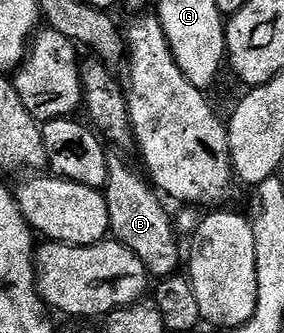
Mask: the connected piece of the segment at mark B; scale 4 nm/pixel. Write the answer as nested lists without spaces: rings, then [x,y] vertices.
[[[108,156],[108,179],[104,196],[108,203],[110,233],[113,240],[128,247],[128,251],[132,251],[132,255],[144,263],[151,278],[173,277],[179,272],[178,264],[184,261],[183,246],[182,249],[178,246],[175,218],[172,213],[170,217],[169,211],[162,206],[163,198],[156,192],[155,186],[122,157],[125,156]]]

